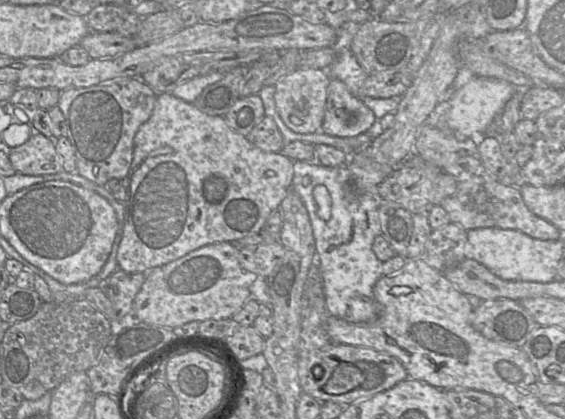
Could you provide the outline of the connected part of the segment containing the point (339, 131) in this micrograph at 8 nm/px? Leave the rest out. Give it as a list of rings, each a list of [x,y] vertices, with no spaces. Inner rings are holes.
[[[331,79],[327,89],[325,114],[322,123],[322,131],[330,136],[355,137],[370,131],[377,126],[378,119],[373,111],[369,109],[362,98],[354,95],[344,82],[338,79]]]

